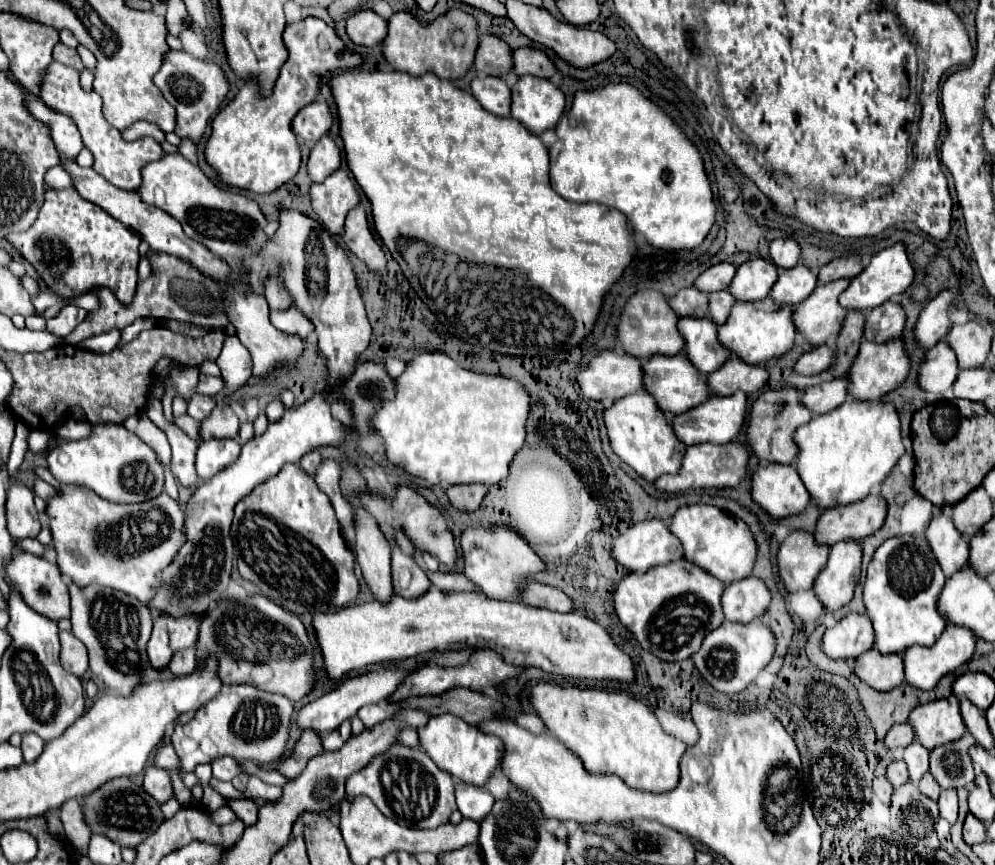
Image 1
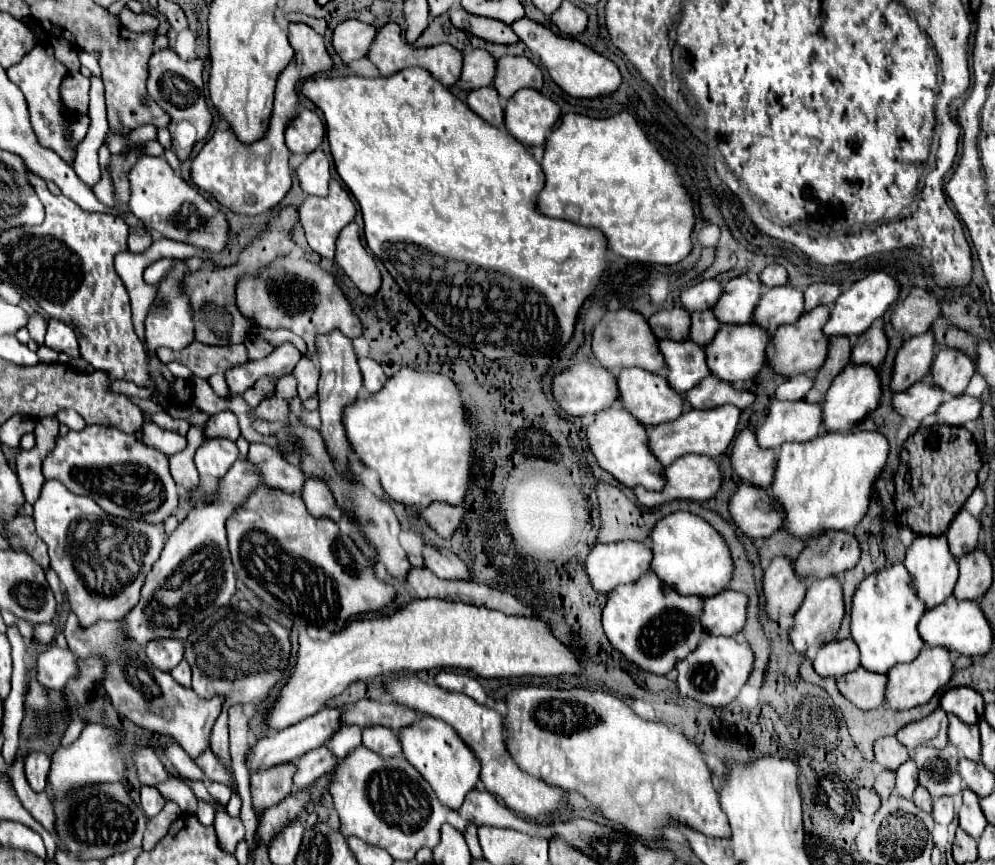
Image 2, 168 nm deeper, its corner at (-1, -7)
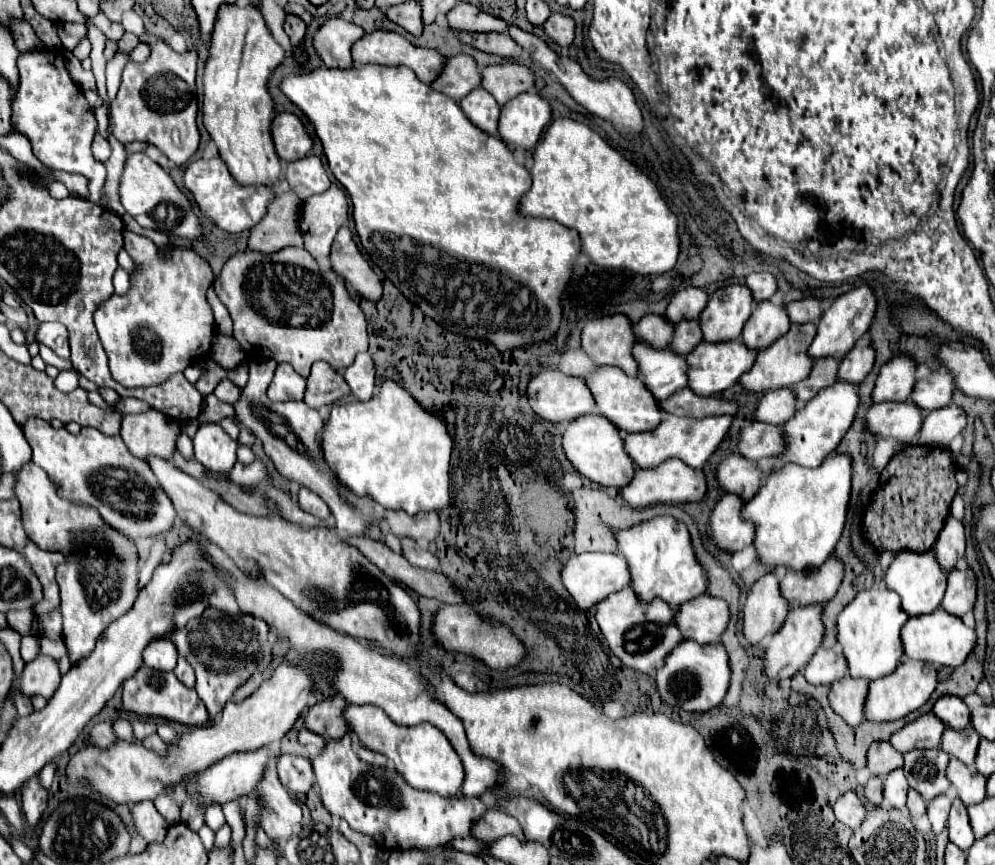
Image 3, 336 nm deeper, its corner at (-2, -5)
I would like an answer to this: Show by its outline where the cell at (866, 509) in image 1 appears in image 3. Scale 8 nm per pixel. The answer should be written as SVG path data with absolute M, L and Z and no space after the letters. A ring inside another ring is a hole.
M830 556L818 570L810 574L794 574L788 570L780 582L782 596L790 602L790 608L806 606L812 602L828 602L840 588L844 578L844 562L838 556Z

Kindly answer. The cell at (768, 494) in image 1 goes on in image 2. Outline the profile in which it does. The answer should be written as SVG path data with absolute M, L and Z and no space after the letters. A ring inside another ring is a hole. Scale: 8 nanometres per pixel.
M741 484L729 500L733 524L749 538L769 538L781 528L781 512L773 508L769 492Z

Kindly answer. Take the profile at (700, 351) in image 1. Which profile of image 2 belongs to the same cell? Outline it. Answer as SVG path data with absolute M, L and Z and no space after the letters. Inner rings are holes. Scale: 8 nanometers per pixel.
M659 340L657 346L669 370L665 378L675 392L687 392L709 376L709 368L705 368L705 350L697 348L697 344L689 344L689 340L683 340L681 344Z

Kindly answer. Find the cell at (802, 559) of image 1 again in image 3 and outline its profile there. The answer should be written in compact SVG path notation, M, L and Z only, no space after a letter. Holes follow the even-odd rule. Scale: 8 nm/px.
M764 574L754 586L744 604L744 636L752 644L764 642L782 628L790 604L780 594L780 580L776 574Z

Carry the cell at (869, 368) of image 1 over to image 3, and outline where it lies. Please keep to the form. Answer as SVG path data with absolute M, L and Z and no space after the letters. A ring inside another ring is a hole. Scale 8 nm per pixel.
M836 380L826 390L820 390L806 404L804 410L798 410L796 416L786 422L784 434L786 434L788 446L786 446L786 452L782 454L780 462L776 464L776 468L786 464L786 462L796 462L796 464L806 466L806 468L820 466L820 462L840 444L844 434L852 426L856 412L858 412L858 406L860 406L858 386L850 386L850 382L838 382Z

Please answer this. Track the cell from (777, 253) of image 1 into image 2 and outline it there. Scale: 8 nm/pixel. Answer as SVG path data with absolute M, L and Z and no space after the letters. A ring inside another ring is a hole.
M771 264L771 266L767 266L767 268L759 274L759 280L761 280L761 284L765 284L767 288L783 286L783 284L787 284L787 272L785 272L785 268L779 266L779 264Z

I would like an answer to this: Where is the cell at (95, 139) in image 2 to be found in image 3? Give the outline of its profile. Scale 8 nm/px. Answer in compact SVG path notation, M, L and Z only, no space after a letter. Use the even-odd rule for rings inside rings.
M56 172L54 174L54 180L60 180L68 190L70 194L74 196L80 196L80 198L88 198L88 190L86 190L86 182L88 178L82 178L80 174L66 174L66 172Z

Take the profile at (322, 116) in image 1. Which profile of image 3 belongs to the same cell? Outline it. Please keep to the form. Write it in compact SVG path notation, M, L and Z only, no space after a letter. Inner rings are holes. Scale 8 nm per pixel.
M290 112L276 114L272 122L272 138L278 156L286 162L304 158L314 146L314 140L310 138L302 120Z

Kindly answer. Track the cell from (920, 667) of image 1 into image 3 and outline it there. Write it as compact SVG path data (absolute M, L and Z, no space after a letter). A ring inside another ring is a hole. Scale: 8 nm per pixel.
M902 658L896 672L870 682L870 692L866 698L866 718L876 722L888 722L904 718L906 714L918 710L928 702L938 684L938 668L930 662L914 662L912 658Z

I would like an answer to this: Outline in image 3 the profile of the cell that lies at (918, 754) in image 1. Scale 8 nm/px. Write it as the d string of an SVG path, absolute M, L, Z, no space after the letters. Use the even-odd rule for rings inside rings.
M902 768L894 770L892 774L886 776L884 780L884 804L894 806L894 808L904 808L906 806L906 794L908 794L908 782L906 776L902 774Z

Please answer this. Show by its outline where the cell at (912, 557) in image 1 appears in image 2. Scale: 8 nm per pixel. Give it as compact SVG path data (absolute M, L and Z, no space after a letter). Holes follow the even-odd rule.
M901 562L867 576L853 596L849 624L851 638L861 654L861 666L885 674L895 664L917 658L917 652L923 648L921 638L917 636L917 620L923 612L925 608L917 604L917 596L913 596L913 588L909 588L909 572L905 572Z

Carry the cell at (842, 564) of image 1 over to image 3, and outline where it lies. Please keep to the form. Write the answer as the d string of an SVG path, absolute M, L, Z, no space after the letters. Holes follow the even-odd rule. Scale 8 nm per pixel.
M802 606L798 610L790 610L790 614L786 616L784 628L780 628L772 640L768 642L766 648L766 674L768 678L780 682L780 680L788 680L792 678L794 672L802 670L810 658L814 656L814 652L822 646L824 640L824 622L822 622L822 610L824 606Z

